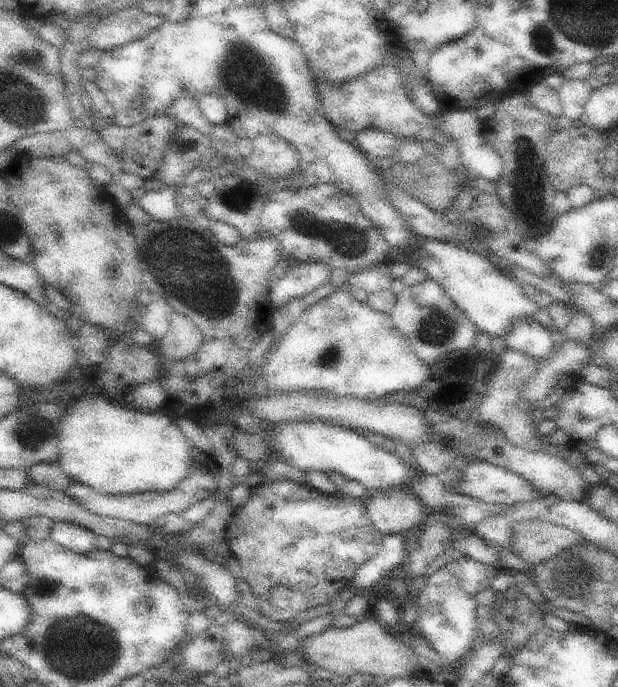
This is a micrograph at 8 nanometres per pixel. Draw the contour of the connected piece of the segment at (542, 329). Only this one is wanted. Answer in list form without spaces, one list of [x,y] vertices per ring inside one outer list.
[[[545,318],[519,320],[511,332],[505,332],[505,346],[525,352],[537,360],[547,360],[553,344],[553,332]]]

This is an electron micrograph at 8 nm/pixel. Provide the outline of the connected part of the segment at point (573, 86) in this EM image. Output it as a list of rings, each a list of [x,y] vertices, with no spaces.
[[[565,80],[561,84],[561,88],[557,90],[561,108],[563,108],[563,116],[573,122],[579,122],[583,118],[585,104],[589,102],[591,94],[593,94],[593,88],[585,80],[583,82],[581,80]]]

